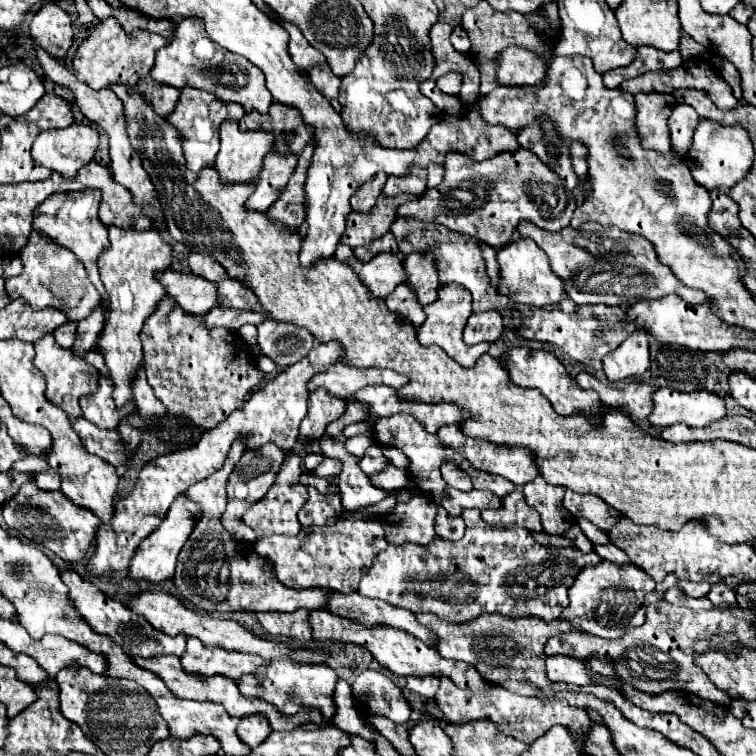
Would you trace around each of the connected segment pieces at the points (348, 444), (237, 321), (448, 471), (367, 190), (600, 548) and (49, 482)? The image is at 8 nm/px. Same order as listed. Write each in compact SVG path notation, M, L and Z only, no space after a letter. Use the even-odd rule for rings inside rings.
M356 435L356 437L350 437L344 441L344 447L346 451L350 451L350 455L354 457L362 457L366 453L366 449L372 445L372 437L370 435Z
M214 307L214 311L208 311L200 317L204 325L208 327L224 327L230 331L238 331L246 323L258 325L264 319L264 313L254 313L254 311L238 311L238 309L220 309Z
M444 463L442 465L442 477L444 477L447 485L454 487L454 489L460 491L470 491L473 489L471 478L464 471L460 471L454 463Z
M380 173L380 175L374 175L374 179L372 181L368 181L368 183L364 183L358 191L356 191L356 195L352 197L352 209L354 211L370 211L374 205L376 205L376 199L378 199L378 195L382 193L382 187L384 187L384 183L386 183L386 175L384 173Z
M594 545L596 553L612 563L628 563L628 555L624 555L624 551L620 551L616 545Z
M46 471L46 473L34 473L34 479L38 483L40 489L46 489L46 491L56 491L60 489L60 479L54 477L54 471Z

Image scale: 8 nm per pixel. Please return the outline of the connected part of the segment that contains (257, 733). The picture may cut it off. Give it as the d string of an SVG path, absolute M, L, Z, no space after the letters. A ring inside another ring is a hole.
M256 713L256 715L246 715L240 719L240 727L238 727L238 735L242 743L248 743L248 747L256 747L260 745L268 735L270 735L270 725L264 719L264 715Z

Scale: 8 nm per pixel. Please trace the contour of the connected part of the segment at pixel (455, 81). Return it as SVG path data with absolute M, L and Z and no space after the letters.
M450 71L448 75L442 75L440 79L436 79L436 85L440 91L444 91L448 95L458 95L462 79L460 79L460 75L456 75L456 71Z

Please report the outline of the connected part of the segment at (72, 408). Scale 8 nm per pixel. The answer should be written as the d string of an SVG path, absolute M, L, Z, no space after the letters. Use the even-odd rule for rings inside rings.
M44 335L44 339L38 339L34 343L34 349L36 349L34 365L46 377L46 397L48 397L48 401L62 407L70 419L76 419L76 415L80 415L80 405L78 405L80 397L96 391L100 373L94 367L88 367L88 363L84 359L74 357L72 351L66 351L60 345L56 345L52 335Z

